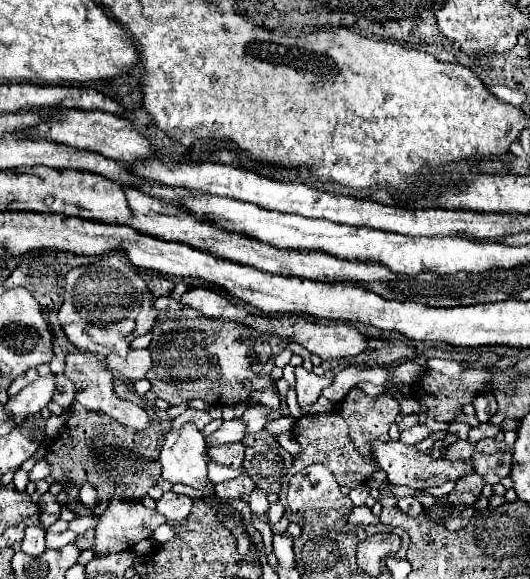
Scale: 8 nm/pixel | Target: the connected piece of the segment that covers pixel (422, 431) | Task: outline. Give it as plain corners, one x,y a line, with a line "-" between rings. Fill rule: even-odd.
417,424
417,426
401,432
401,440
407,442
407,444
417,444
417,442
425,440
427,436
429,436
429,430
427,430
425,424

